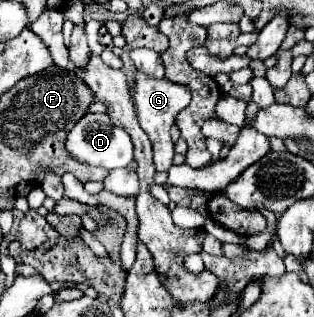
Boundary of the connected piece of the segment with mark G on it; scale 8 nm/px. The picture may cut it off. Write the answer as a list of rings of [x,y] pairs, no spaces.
[[[135,71],[135,87],[131,89],[133,105],[137,111],[139,125],[147,131],[151,143],[153,143],[153,155],[155,155],[155,169],[157,171],[169,171],[173,165],[173,155],[175,155],[175,145],[169,135],[169,127],[173,125],[177,113],[191,103],[191,91],[189,87],[183,87],[179,83],[173,83],[169,79],[155,79],[143,71]]]

